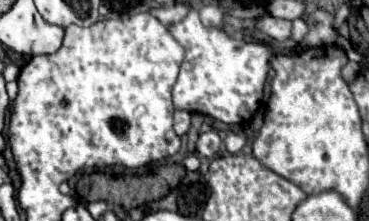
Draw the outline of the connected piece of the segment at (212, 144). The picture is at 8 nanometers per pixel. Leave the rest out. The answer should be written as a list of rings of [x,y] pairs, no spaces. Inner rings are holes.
[[[216,131],[202,133],[202,135],[198,137],[198,143],[196,143],[196,153],[198,153],[200,157],[208,157],[208,159],[210,159],[210,157],[214,157],[214,155],[218,153],[220,143],[222,143],[222,139],[218,137]]]

